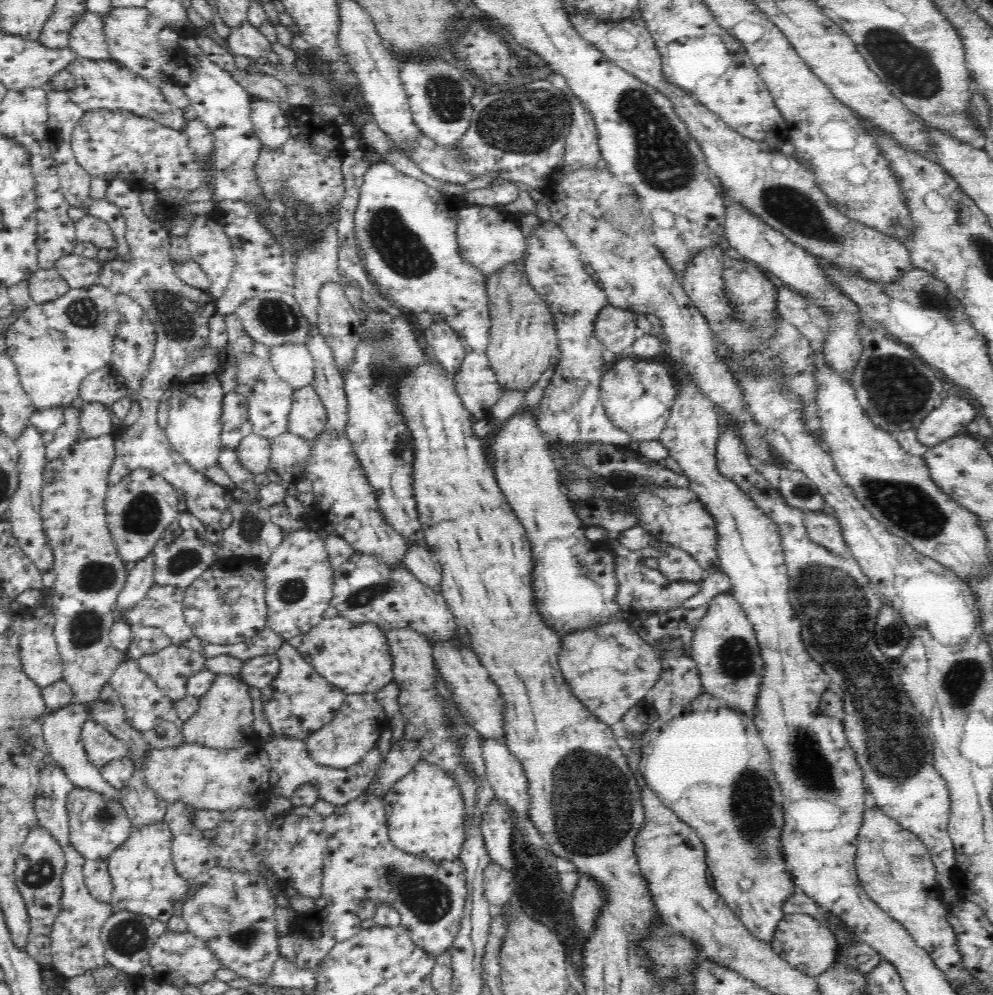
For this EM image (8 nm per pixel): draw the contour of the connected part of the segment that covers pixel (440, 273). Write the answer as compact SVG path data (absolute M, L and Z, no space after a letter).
M386 160L380 161L377 164L371 165L366 174L363 176L363 185L359 194L359 201L354 213L355 218L355 235L357 236L357 243L362 255L362 260L365 263L365 268L371 281L375 282L378 287L382 288L382 291L386 293L389 299L397 305L403 311L410 313L411 315L417 315L422 312L430 313L430 315L439 314L443 317L443 320L449 325L458 336L466 340L468 349L474 352L487 352L490 345L490 310L488 305L488 292L487 292L487 278L482 272L479 272L470 262L464 260L460 255L460 247L458 247L457 239L457 222L458 222L458 208L450 195L445 195L442 191L438 191L431 186L428 186L425 182L412 178L399 169L392 166Z

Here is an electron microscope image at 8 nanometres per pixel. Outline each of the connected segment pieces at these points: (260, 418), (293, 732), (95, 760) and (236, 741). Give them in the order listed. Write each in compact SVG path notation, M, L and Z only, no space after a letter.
M254 353L242 357L236 357L234 354L233 356L232 364L237 370L237 384L233 391L242 394L247 401L249 421L253 424L252 432L269 440L280 436L288 428L287 418L292 410L295 389L288 382L281 380L270 360L260 358Z
M284 641L275 655L280 661L280 670L268 686L260 689L263 712L274 733L306 741L313 732L330 724L346 694L318 674L289 642Z
M88 718L83 724L81 735L87 758L98 768L106 766L112 760L132 758L128 744L116 738L97 721Z
M218 673L210 690L199 698L198 710L194 716L184 721L181 731L184 741L207 748L236 749L247 745L258 747L263 743L252 724L254 724L254 716L248 685L234 675Z

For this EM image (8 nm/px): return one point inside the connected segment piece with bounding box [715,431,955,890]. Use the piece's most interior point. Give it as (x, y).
(884, 728)

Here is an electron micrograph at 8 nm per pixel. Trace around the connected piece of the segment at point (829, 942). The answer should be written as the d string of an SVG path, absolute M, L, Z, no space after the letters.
M806 913L785 914L776 927L771 946L790 966L816 978L830 969L837 958L838 943L834 933L818 919Z

